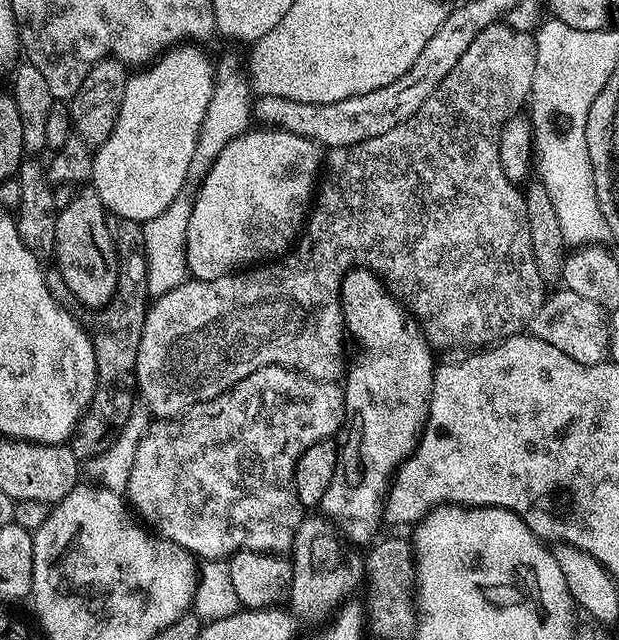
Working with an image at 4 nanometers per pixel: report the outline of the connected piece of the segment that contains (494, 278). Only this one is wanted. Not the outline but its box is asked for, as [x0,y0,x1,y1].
[134,23,544,419]

